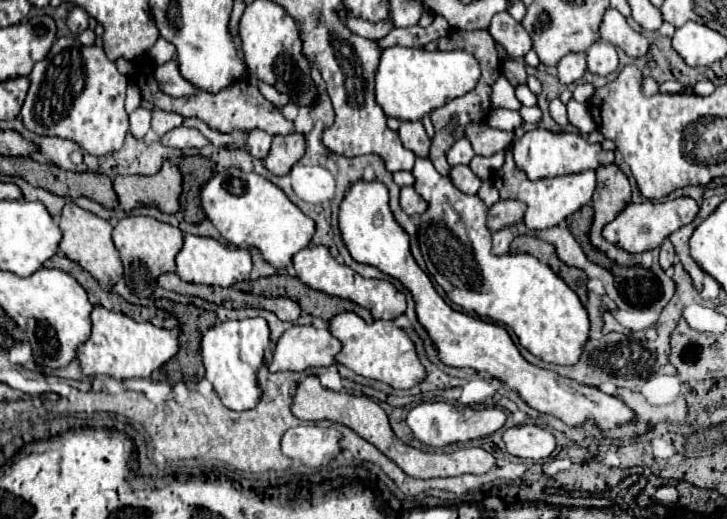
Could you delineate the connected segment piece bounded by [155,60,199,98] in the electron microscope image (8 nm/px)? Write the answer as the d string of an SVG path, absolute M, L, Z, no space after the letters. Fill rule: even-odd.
M171 60L167 64L161 64L155 68L155 80L159 82L159 88L167 94L167 96L191 96L197 94L199 90L195 90L181 74L177 64Z

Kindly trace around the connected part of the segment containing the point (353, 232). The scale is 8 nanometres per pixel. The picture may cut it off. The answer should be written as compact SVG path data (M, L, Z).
M357 180L347 190L341 206L339 206L339 230L341 238L353 256L353 260L361 264L369 264L379 268L381 272L397 278L415 298L417 318L435 340L439 358L447 366L455 368L473 368L477 372L487 372L503 384L515 388L519 396L535 410L543 414L551 414L563 420L571 428L583 426L587 420L595 420L601 430L611 430L617 426L631 424L635 420L635 412L615 396L601 392L599 388L591 388L579 384L575 380L563 378L551 370L537 368L529 364L519 348L513 344L509 332L491 322L483 322L479 318L467 316L463 312L453 310L435 290L429 276L415 262L409 248L409 234L395 222L395 216L389 208L387 186L379 180Z

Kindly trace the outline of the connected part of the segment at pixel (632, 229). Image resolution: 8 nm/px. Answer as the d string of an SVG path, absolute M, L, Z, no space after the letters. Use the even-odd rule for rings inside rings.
M675 198L667 202L641 202L641 204L629 204L613 222L609 222L603 228L603 236L607 242L631 252L631 254L641 254L647 250L653 250L663 244L663 240L679 230L681 226L693 222L697 216L699 206L693 198Z

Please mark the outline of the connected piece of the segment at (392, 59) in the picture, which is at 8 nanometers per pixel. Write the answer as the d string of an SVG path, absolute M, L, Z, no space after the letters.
M393 46L381 52L381 62L375 76L375 96L387 116L397 120L421 120L431 110L471 92L479 82L477 60L463 52L427 52L423 48Z

